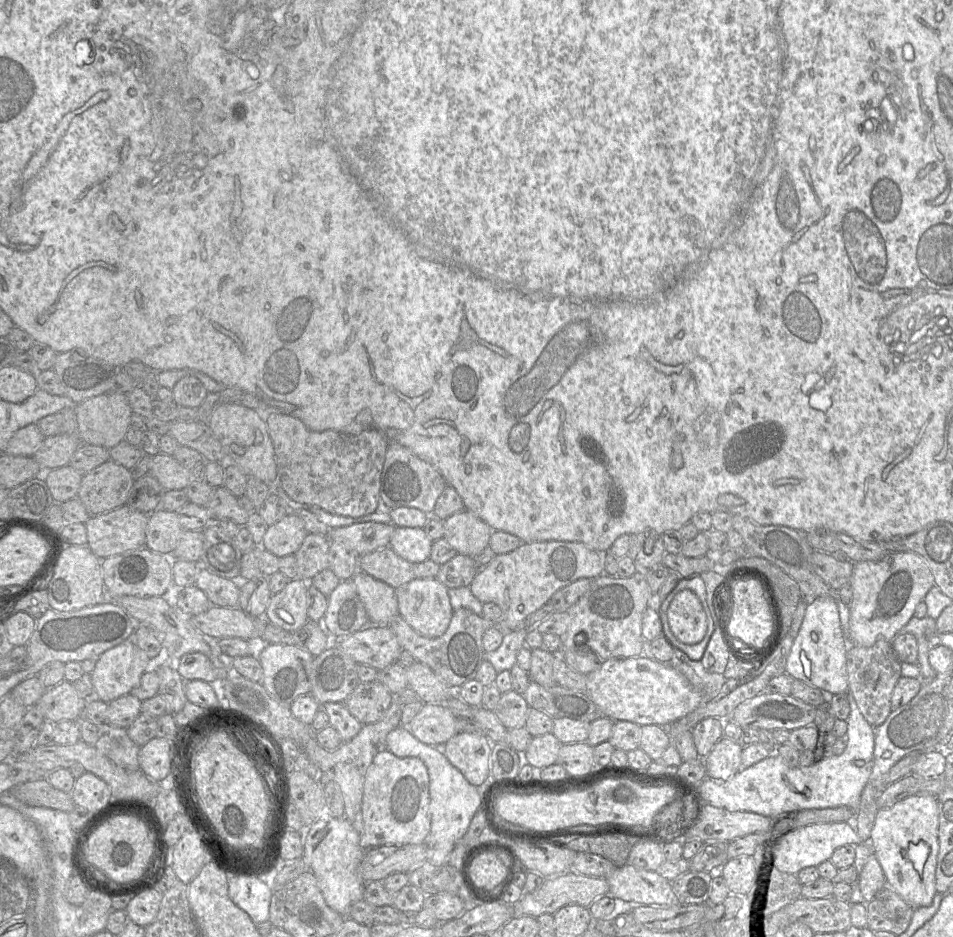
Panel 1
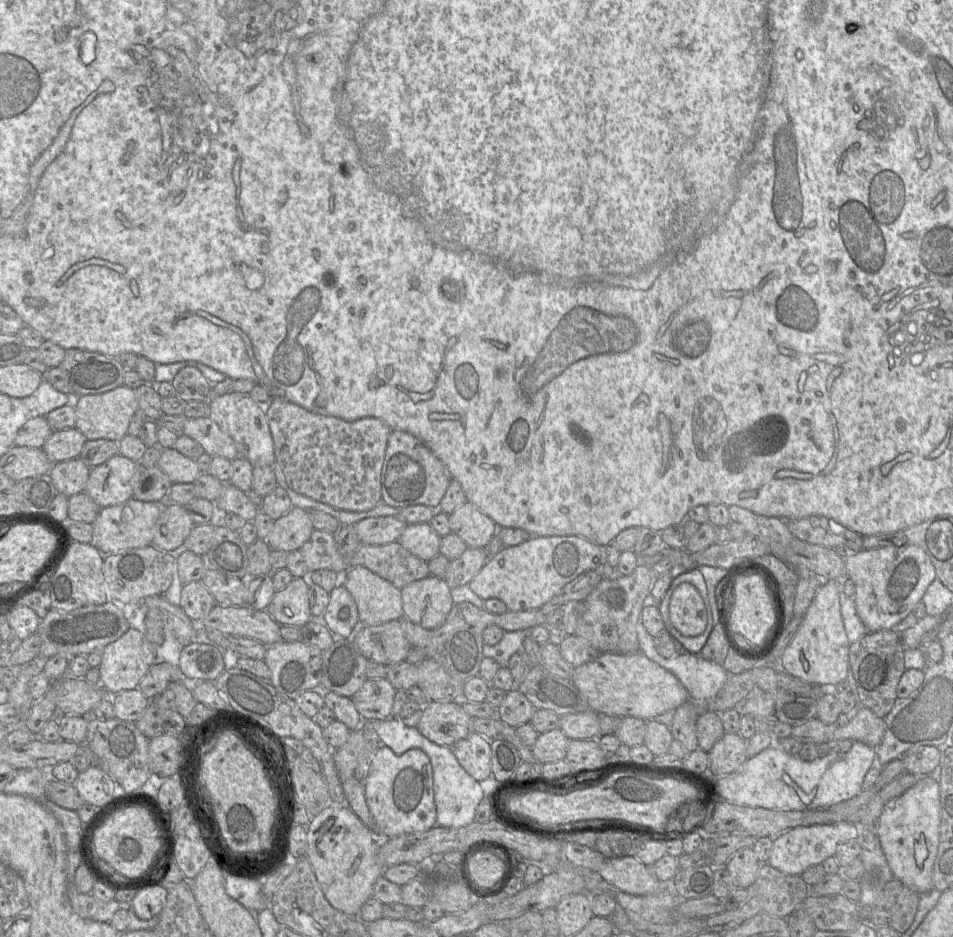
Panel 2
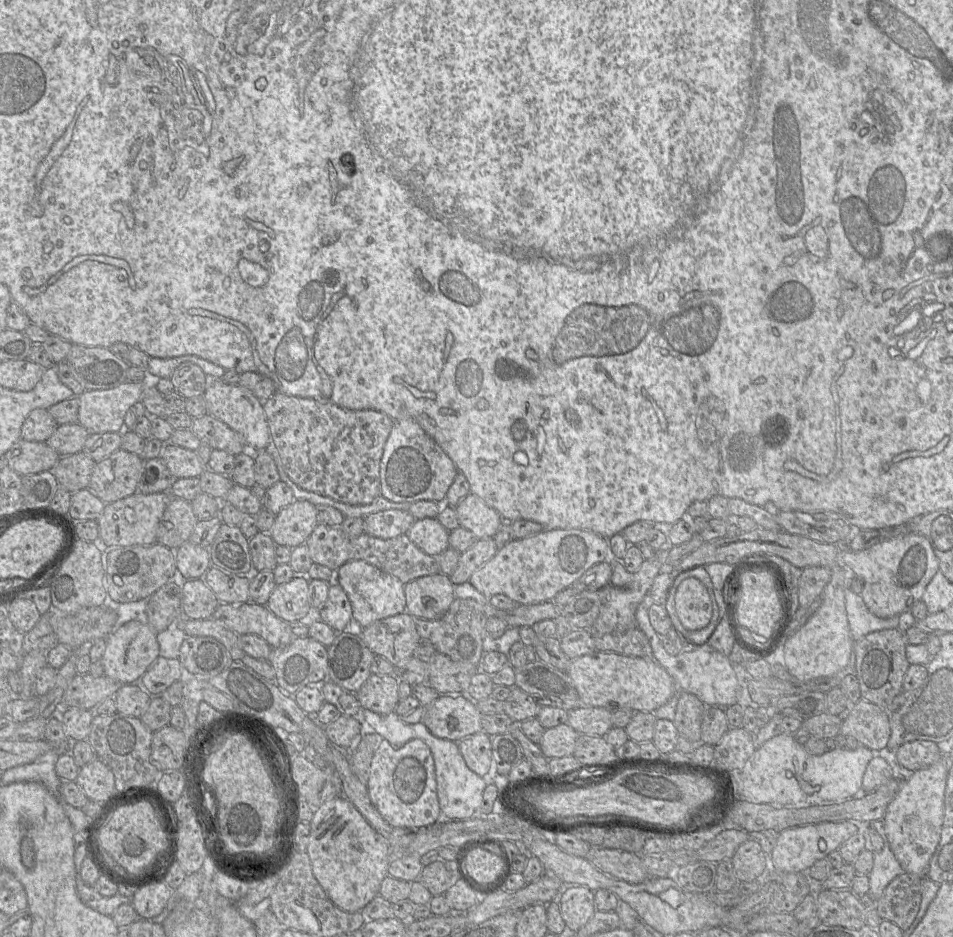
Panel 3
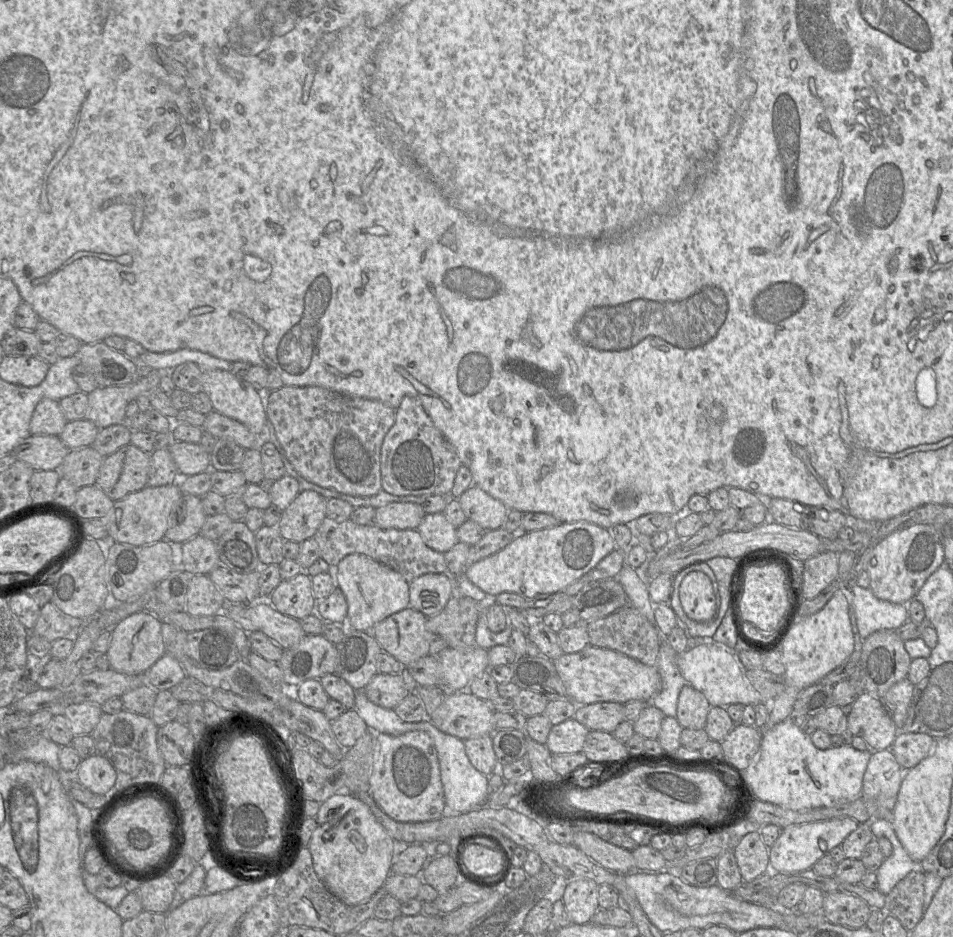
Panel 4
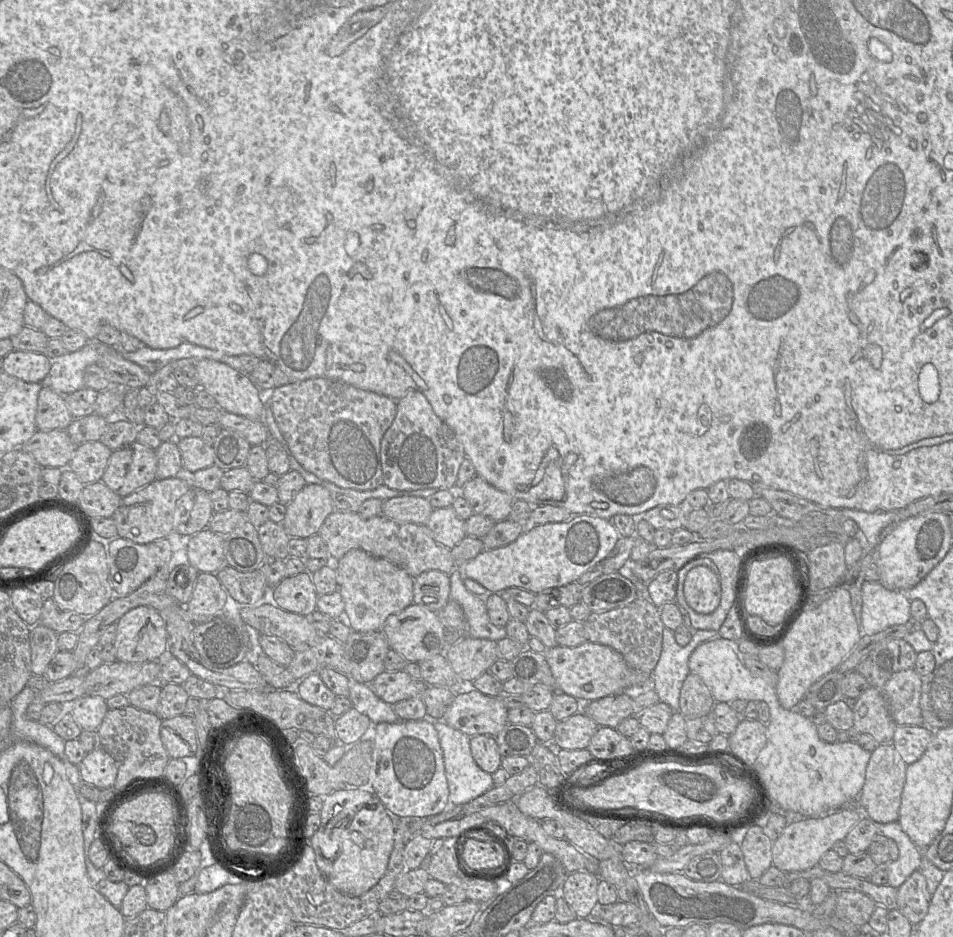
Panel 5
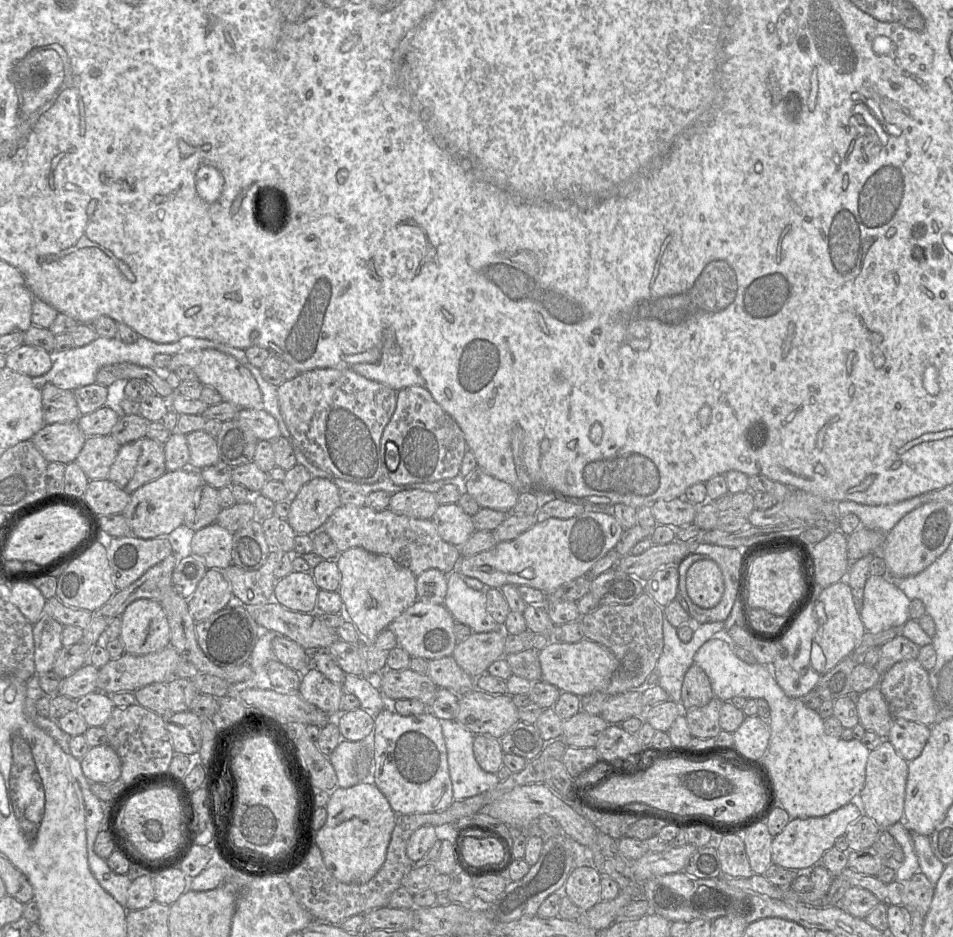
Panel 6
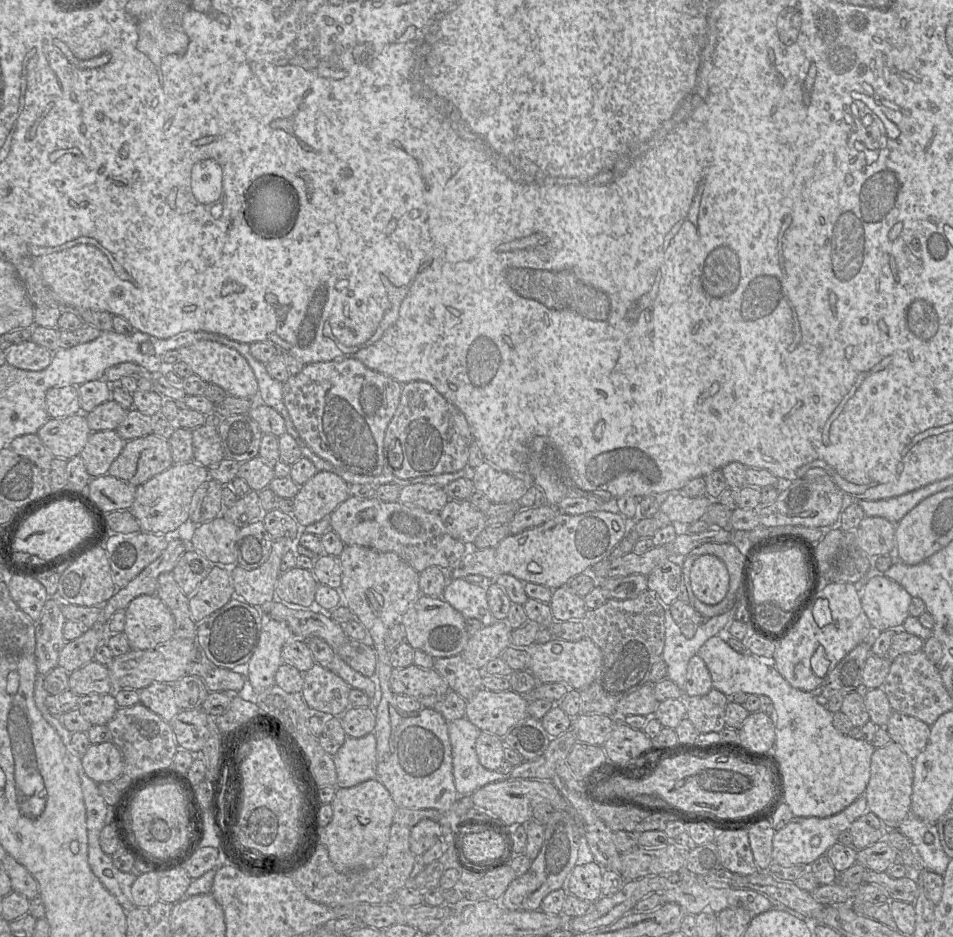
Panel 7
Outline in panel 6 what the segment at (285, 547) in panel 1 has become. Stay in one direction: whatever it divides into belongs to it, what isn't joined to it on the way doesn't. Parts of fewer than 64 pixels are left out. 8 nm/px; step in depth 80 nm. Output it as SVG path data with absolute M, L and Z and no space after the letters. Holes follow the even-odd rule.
M313 477L304 484L299 492L291 498L287 522L297 535L312 535L320 530L329 516L340 507L340 489L330 479Z

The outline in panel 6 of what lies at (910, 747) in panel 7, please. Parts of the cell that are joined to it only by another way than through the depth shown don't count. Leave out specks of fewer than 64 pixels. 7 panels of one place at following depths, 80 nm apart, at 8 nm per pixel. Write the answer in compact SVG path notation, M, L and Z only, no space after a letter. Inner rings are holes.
M895 718L888 741L904 760L910 762L919 757L930 737L931 727L903 718Z

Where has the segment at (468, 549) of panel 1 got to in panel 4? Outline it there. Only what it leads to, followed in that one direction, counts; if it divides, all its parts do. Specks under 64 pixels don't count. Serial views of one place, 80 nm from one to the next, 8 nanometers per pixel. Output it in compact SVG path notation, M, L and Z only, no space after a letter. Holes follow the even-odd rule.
M476 485L470 486L458 500L466 518L476 522L485 531L501 527L509 511L501 501Z

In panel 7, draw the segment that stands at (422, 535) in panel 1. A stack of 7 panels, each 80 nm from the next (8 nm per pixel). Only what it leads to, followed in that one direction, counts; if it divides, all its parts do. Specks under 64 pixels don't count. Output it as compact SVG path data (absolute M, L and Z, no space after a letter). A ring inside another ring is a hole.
M468 499L448 500L439 516L447 532L469 547L487 526L485 513Z

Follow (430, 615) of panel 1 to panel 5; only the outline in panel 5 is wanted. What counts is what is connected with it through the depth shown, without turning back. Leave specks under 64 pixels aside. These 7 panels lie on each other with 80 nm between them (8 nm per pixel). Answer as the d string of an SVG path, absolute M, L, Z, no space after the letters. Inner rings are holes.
M428 570L413 581L413 603L433 612L439 611L449 600L449 575L439 570Z

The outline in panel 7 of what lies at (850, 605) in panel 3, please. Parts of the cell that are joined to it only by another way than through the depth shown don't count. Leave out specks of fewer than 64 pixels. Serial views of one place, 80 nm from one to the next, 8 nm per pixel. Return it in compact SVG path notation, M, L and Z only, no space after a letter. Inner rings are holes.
M874 575L861 593L862 608L873 632L901 629L910 615L912 596L896 581L884 575Z

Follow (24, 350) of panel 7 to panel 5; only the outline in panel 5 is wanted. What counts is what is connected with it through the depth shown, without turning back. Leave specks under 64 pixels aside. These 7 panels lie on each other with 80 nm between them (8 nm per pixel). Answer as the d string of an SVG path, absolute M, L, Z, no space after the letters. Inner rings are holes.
M13 350L3 358L2 371L25 382L40 382L49 373L51 362L41 352Z

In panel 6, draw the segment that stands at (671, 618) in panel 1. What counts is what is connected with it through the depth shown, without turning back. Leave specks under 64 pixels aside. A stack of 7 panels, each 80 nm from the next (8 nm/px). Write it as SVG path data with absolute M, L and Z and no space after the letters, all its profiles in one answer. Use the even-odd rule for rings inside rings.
M690 553L682 560L682 567L685 567L684 586L687 592L687 602L702 609L715 607L721 600L724 593L724 578L718 564L706 555L693 555Z

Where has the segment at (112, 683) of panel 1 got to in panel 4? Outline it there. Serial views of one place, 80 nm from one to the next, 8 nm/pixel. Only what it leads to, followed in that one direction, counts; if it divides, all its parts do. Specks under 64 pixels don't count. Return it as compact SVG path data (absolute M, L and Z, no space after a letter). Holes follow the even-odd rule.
M137 612L121 620L112 628L111 643L107 651L110 667L127 675L145 674L165 653L162 621L154 614Z

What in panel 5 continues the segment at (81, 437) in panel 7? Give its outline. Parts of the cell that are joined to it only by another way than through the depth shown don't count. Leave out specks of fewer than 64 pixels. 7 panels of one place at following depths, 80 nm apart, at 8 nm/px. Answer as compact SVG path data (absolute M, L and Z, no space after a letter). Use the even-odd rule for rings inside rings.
M66 429L37 430L21 448L44 467L65 469L76 448Z

